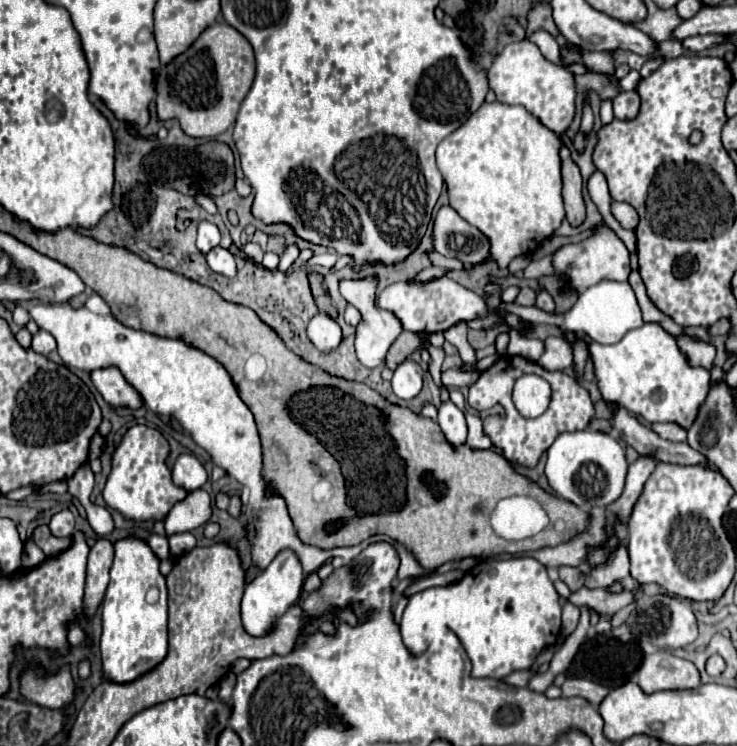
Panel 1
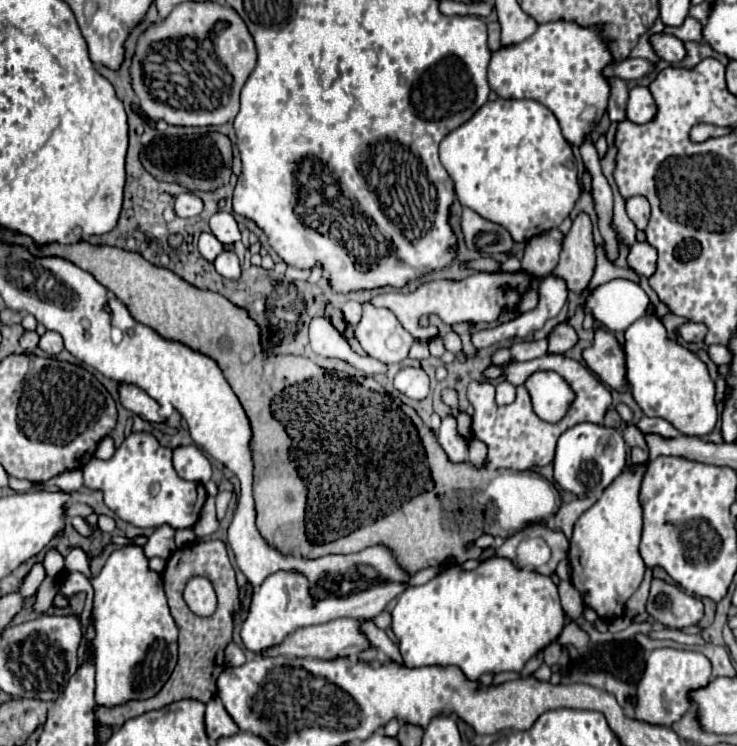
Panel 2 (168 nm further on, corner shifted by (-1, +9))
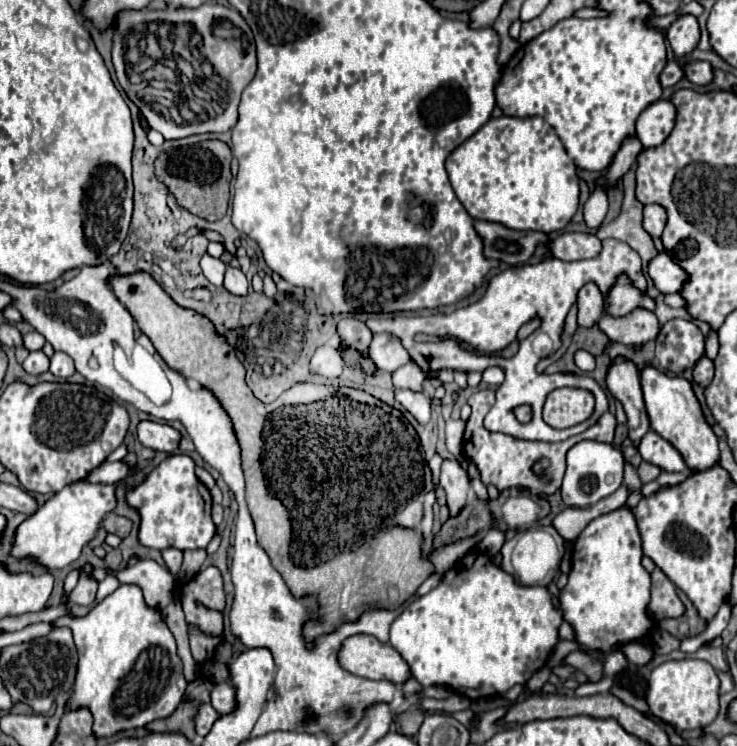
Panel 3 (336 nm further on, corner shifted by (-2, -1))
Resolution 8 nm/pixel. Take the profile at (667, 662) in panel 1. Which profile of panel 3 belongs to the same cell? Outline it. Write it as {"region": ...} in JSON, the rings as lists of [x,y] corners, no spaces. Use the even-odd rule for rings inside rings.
{"region":[[[669,660],[659,664],[649,678],[649,692],[647,692],[647,704],[653,716],[657,716],[661,722],[671,724],[675,730],[693,730],[703,728],[715,720],[719,714],[719,678],[711,664],[703,660]]]}

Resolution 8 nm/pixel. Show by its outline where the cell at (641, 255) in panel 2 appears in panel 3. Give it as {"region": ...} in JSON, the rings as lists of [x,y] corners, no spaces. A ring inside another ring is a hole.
{"region":[[[659,252],[647,266],[647,276],[653,280],[655,288],[663,294],[667,292],[679,292],[683,280],[687,278],[685,272],[665,254]]]}

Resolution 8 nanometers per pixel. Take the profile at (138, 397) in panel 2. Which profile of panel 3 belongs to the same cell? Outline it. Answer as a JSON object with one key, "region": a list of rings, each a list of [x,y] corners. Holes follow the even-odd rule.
{"region":[[[141,420],[137,426],[137,434],[139,434],[139,442],[143,446],[149,446],[153,450],[161,450],[161,452],[173,452],[177,450],[177,444],[181,440],[181,434],[171,428],[169,424],[161,424],[161,422],[153,422],[153,420]]]}

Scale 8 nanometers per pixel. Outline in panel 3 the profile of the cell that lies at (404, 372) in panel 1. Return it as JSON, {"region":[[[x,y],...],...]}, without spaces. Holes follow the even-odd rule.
{"region":[[[397,390],[397,402],[401,402],[421,424],[427,424],[431,418],[431,400],[423,392],[413,390]]]}

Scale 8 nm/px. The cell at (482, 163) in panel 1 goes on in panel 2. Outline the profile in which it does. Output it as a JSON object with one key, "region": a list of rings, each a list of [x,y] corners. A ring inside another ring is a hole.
{"region":[[[536,100],[486,102],[468,122],[452,130],[440,144],[440,162],[454,180],[456,196],[462,206],[478,212],[482,218],[504,226],[516,242],[528,242],[550,228],[558,228],[580,198],[578,170],[572,148],[560,132],[554,114]]]}

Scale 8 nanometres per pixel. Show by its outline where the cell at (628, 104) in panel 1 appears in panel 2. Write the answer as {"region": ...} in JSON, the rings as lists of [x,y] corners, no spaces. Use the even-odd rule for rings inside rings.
{"region":[[[636,86],[630,90],[630,98],[628,98],[628,106],[626,106],[628,120],[632,120],[634,124],[646,124],[646,122],[654,120],[656,110],[658,110],[656,102],[648,88]]]}

